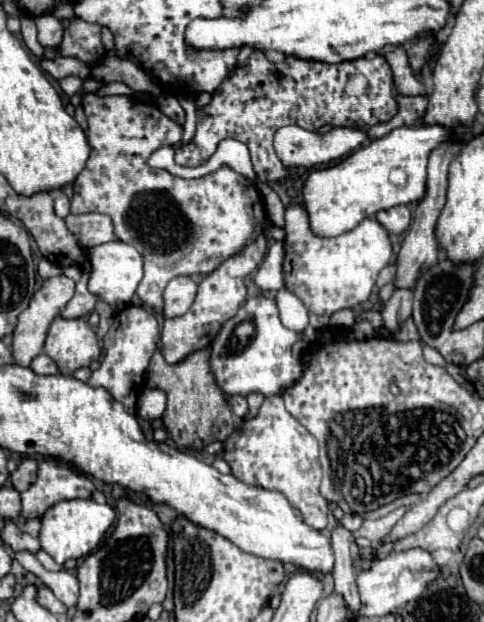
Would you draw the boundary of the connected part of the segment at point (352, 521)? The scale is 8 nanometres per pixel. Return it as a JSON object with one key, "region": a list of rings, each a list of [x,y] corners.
{"region":[[[350,512],[350,514],[344,514],[340,522],[342,522],[342,526],[344,526],[344,528],[348,528],[350,532],[356,532],[356,530],[362,526],[364,518],[362,518],[362,516],[358,516],[358,514],[354,514],[354,512]]]}

